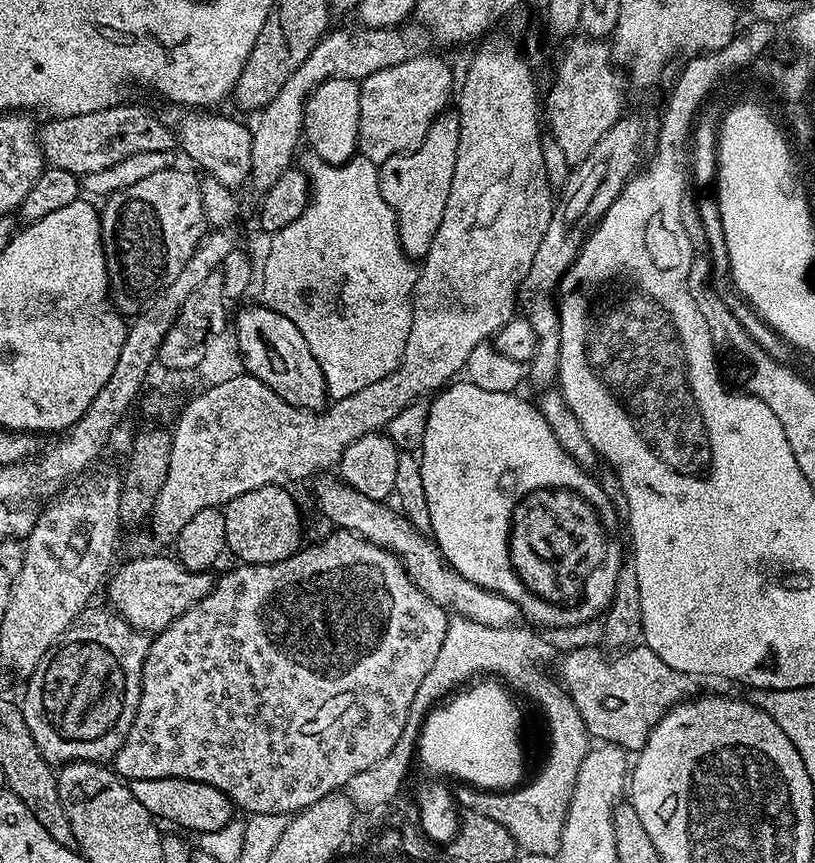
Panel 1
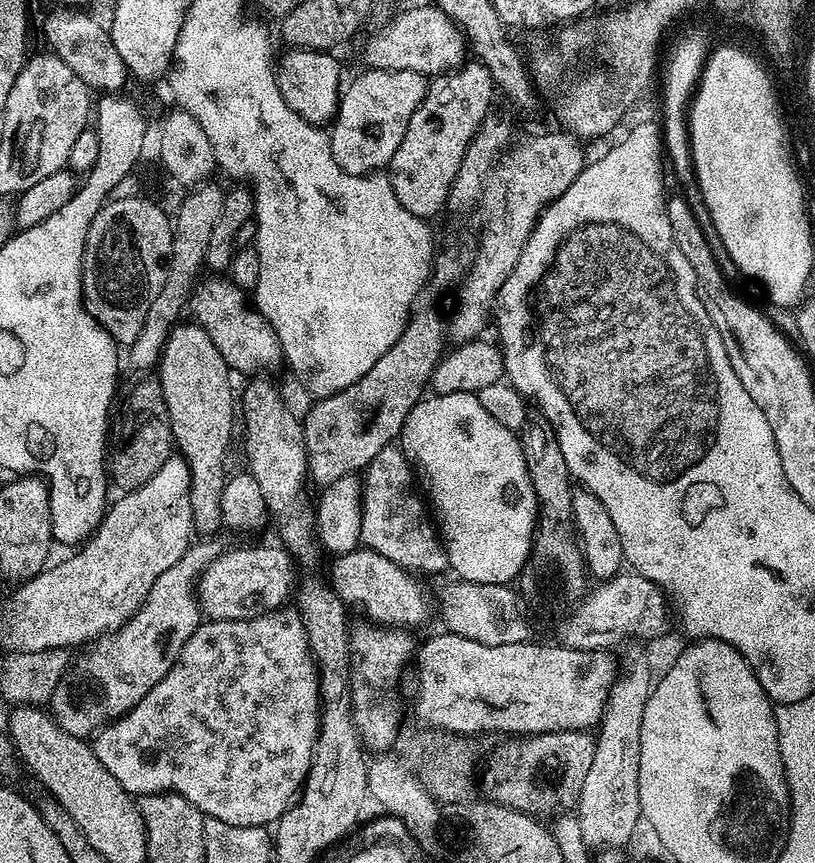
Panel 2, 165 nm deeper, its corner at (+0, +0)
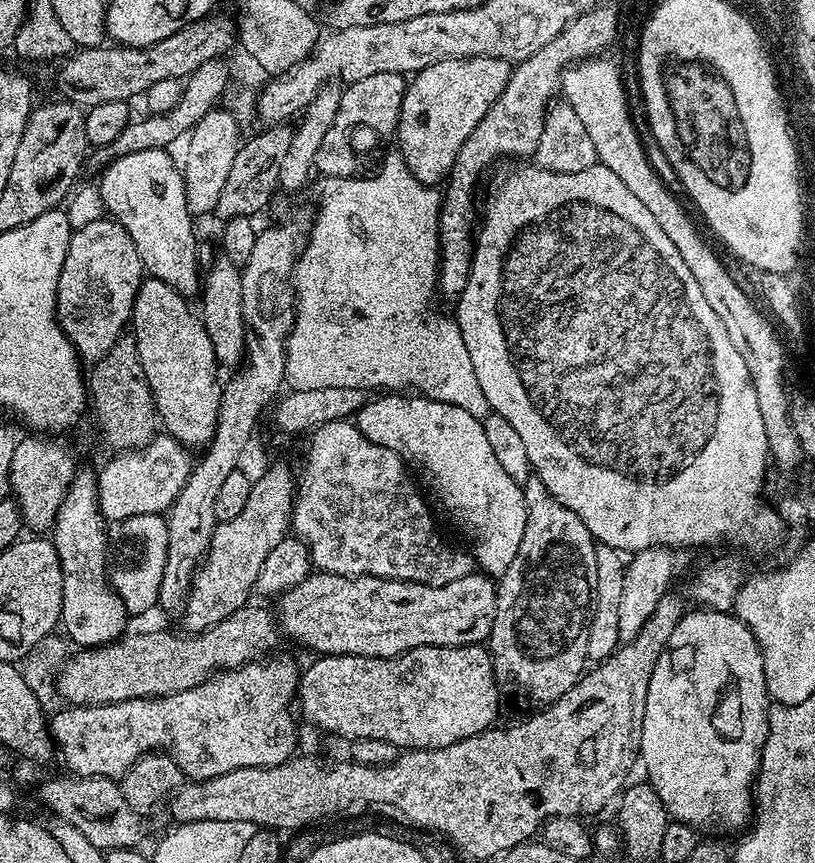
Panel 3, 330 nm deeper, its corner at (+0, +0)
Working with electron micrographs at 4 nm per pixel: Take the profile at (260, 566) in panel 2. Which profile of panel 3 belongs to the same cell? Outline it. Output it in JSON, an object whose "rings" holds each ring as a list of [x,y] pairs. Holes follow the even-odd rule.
{"rings":[[[313,571],[306,579],[293,588],[288,588],[280,593],[275,601],[274,616],[278,621],[278,628],[292,640],[297,640],[304,648],[313,648],[316,654],[325,656],[400,656],[418,646],[433,644],[443,648],[454,646],[466,646],[467,644],[483,645],[492,634],[494,626],[494,614],[496,613],[496,584],[493,577],[487,574],[473,574],[458,578],[458,582],[446,582],[446,586],[426,586],[418,582],[406,582],[405,580],[387,580],[381,576],[335,576],[329,572]]]}

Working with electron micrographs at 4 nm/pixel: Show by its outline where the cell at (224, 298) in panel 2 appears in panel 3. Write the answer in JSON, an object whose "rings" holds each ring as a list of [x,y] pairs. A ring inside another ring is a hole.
{"rings":[[[163,148],[126,154],[99,173],[98,187],[107,215],[118,221],[126,230],[126,234],[130,234],[138,250],[138,258],[144,263],[145,273],[153,280],[166,282],[166,286],[170,286],[181,296],[192,298],[192,295],[195,297],[202,288],[202,268],[200,272],[200,260],[196,257],[196,232],[192,229],[194,217],[186,206],[183,171],[178,167],[177,161],[175,164],[168,155]]]}

